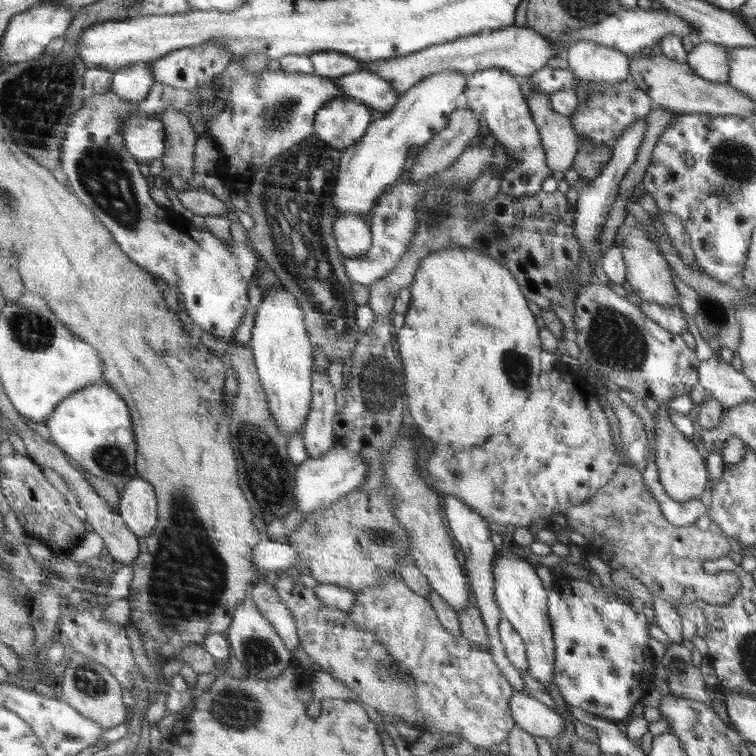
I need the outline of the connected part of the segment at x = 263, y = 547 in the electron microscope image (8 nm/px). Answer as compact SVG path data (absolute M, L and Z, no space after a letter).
M272 539L254 547L254 567L260 575L265 576L272 570L288 570L296 566L298 560L296 549L289 542L280 543Z

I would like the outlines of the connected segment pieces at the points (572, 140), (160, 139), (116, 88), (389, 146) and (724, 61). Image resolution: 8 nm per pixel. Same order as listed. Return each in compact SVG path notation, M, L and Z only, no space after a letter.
M540 92L528 94L529 111L541 135L546 161L552 170L565 173L572 168L578 153L578 136L568 117L554 112L549 96Z
M130 116L124 120L124 145L138 160L149 164L165 155L165 126L154 116Z
M155 60L142 61L117 70L112 76L112 92L122 100L144 100L155 84L151 66Z
M437 72L418 82L400 96L390 113L376 120L362 139L341 154L340 174L338 174L331 201L336 216L342 213L366 214L374 206L386 184L392 184L400 174L408 158L408 144L424 146L445 130L453 113L461 107L464 88L469 76L465 72Z
M701 41L687 53L687 63L706 81L725 84L730 78L729 51L723 45Z

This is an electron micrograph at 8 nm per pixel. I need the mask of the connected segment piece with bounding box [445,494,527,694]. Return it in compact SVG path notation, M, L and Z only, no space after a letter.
M451 494L446 495L445 500L446 520L450 525L450 532L454 535L454 540L458 541L459 546L466 556L466 573L470 574L470 585L472 585L472 595L476 599L476 604L481 612L482 621L488 631L488 639L490 639L488 651L492 653L493 660L496 661L497 667L501 669L501 673L510 684L513 685L515 693L526 693L524 690L524 681L520 677L520 672L514 668L511 660L507 657L505 646L500 642L498 636L498 625L501 624L502 612L498 608L495 601L493 588L496 587L496 580L493 577L493 561L496 556L496 548L491 541L492 531L488 528L489 521L474 511L465 501L460 500Z

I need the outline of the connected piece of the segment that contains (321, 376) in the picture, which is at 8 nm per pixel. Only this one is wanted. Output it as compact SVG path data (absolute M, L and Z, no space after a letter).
M316 365L314 368L314 412L310 412L310 424L303 428L303 441L309 458L320 458L334 447L337 386L329 379L329 369L318 369Z

